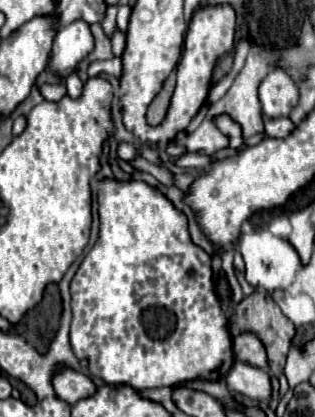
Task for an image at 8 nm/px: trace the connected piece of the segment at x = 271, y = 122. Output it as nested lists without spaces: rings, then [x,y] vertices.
[[[287,117],[265,119],[265,135],[267,137],[287,137],[293,131],[293,123]]]

